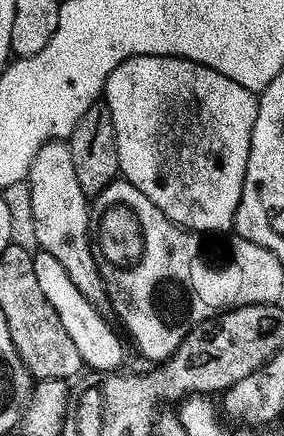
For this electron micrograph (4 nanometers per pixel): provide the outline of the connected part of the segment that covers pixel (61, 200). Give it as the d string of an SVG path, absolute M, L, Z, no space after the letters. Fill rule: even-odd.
M63 140L48 141L34 155L32 166L28 169L28 209L32 212L32 233L36 236L39 248L54 255L62 263L66 275L70 275L74 287L86 295L86 299L95 307L103 310L108 305L108 296L104 290L104 281L100 278L100 267L97 254L94 252L94 241L88 238L89 198L74 175L74 163L70 151Z

